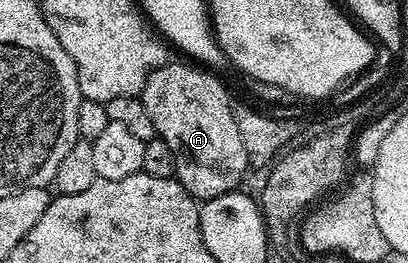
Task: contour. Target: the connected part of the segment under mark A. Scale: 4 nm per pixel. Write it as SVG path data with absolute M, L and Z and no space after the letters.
M167 63L148 75L140 94L144 111L148 111L148 116L152 118L156 137L163 140L171 152L173 176L177 177L194 198L209 199L235 192L241 186L238 184L241 183L246 169L248 170L244 143L240 143L240 131L236 131L235 106L230 105L230 93L222 86L218 75L197 64L186 64L190 65Z

